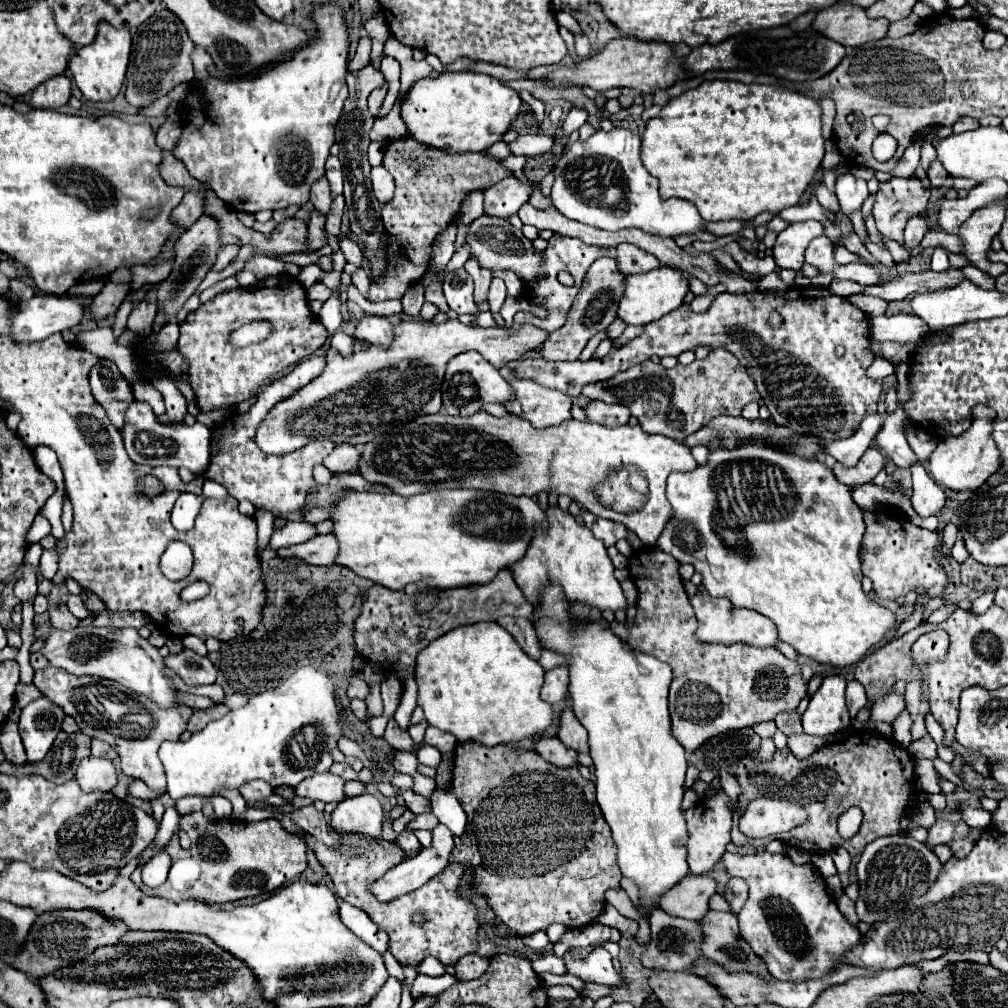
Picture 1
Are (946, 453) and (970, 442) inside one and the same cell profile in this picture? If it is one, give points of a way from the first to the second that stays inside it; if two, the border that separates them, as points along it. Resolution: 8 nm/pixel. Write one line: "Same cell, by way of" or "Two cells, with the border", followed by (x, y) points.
Same cell, by way of (958, 446)

